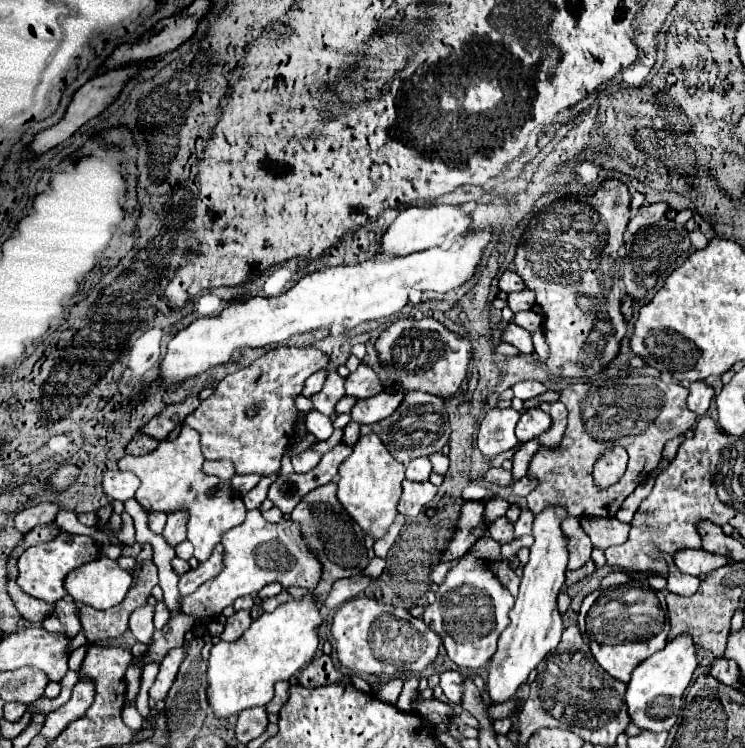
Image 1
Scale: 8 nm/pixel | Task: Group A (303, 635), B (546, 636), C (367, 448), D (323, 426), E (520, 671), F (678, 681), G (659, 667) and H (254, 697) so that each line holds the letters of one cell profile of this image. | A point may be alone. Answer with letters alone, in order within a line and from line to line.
A H
B E
C
D
F G

